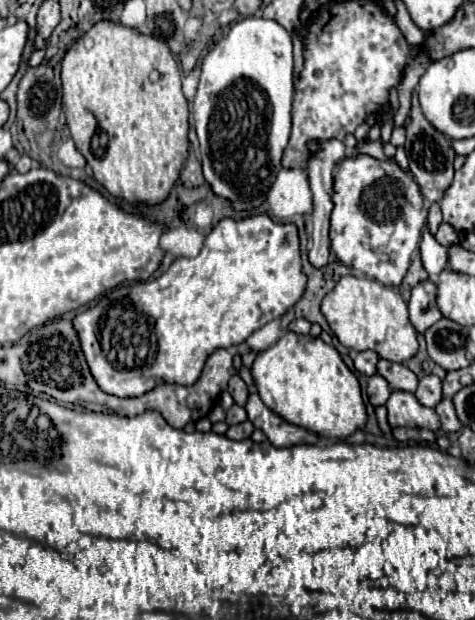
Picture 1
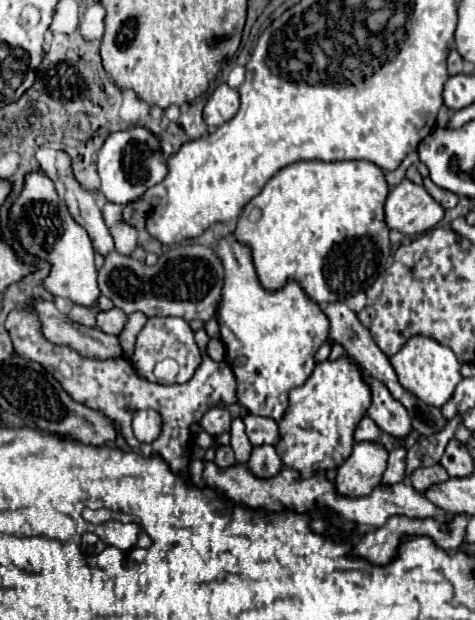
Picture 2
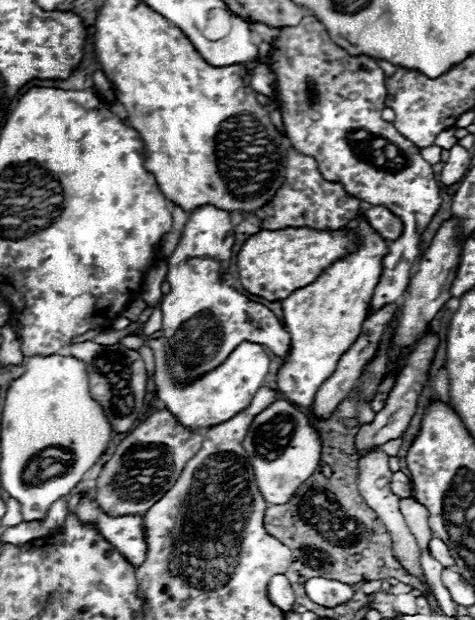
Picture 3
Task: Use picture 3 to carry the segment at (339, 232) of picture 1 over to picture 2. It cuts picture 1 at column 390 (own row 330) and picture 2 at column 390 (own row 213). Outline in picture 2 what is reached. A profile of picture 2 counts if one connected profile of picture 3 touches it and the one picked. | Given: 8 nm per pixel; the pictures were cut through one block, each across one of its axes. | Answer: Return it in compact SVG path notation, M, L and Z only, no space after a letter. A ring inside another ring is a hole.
M404 180L394 186L386 200L386 222L392 230L422 234L444 218L444 208L422 188Z

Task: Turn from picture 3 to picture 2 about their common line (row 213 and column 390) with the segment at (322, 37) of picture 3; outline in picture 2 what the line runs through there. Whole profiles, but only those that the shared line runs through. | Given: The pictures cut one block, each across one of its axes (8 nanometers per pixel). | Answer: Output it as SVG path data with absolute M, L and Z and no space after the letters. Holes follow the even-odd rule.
M364 374L366 384L372 390L372 404L366 410L366 416L370 416L378 428L394 438L406 438L412 432L412 420L408 416L408 410L402 406L400 400L396 400L390 390L376 378Z

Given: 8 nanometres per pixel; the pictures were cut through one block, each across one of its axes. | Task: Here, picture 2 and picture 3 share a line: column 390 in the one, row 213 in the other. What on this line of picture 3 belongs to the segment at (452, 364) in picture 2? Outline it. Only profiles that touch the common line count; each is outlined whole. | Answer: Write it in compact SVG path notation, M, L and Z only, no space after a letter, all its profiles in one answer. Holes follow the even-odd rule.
M362 208L352 218L352 222L344 226L344 230L356 232L356 250L324 268L316 282L294 290L288 298L282 300L284 322L292 336L292 348L286 364L278 372L278 390L282 392L282 398L300 408L308 408L314 402L318 388L336 370L340 356L360 336L362 324L368 318L374 288L382 276L382 260L388 254L388 242L368 224Z

